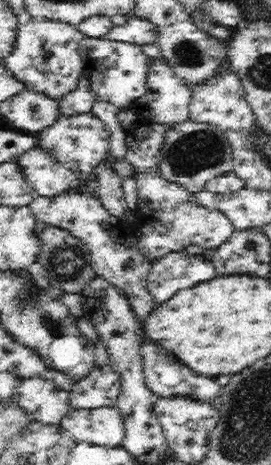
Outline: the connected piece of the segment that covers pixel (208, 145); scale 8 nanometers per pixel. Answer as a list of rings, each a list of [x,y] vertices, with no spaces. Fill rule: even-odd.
[[[189,119],[177,122],[168,127],[165,140],[160,150],[160,167],[169,180],[183,184],[185,188],[193,193],[206,190],[206,184],[215,177],[233,173],[232,144],[228,141],[226,134],[215,125],[196,123]]]

